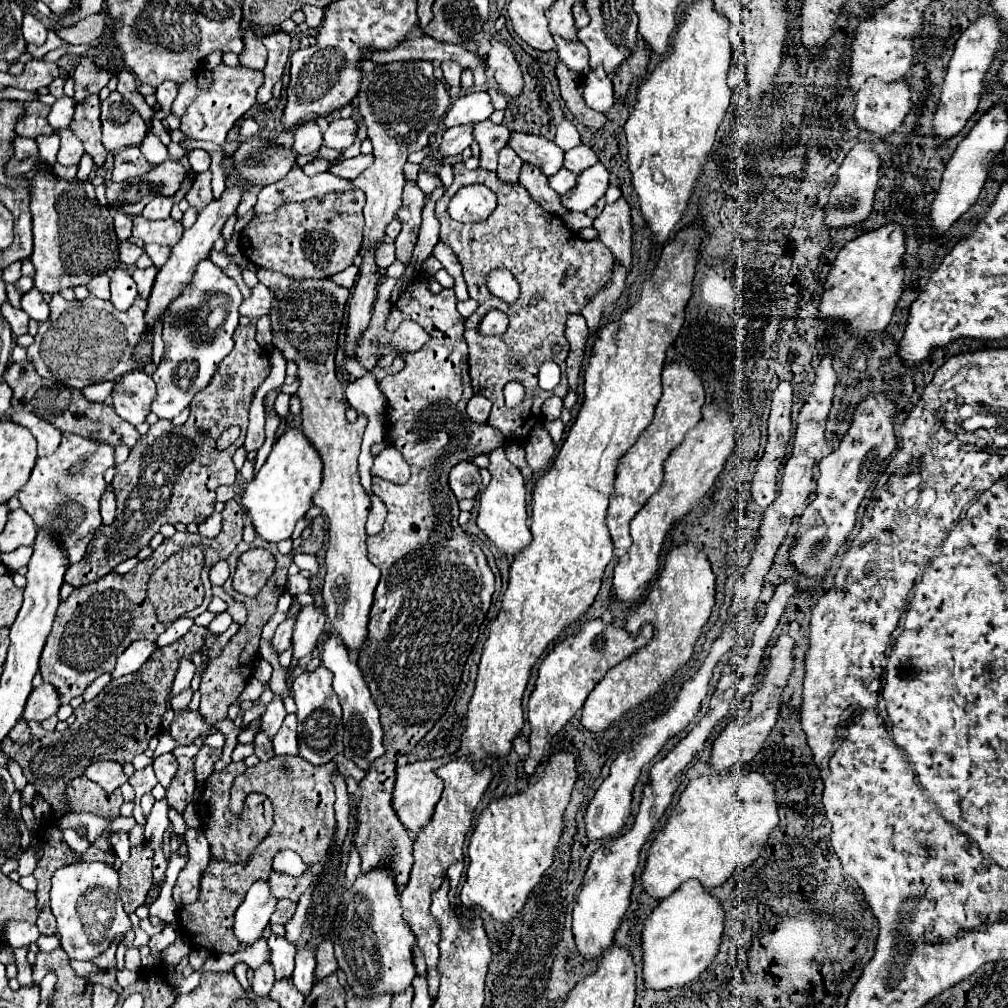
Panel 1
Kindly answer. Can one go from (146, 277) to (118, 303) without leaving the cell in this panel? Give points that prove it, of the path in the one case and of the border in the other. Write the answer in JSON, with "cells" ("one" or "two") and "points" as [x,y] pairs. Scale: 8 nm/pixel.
{"cells":"two","points":[[131,269],[131,274],[136,283],[136,290],[138,290],[138,296]]}

